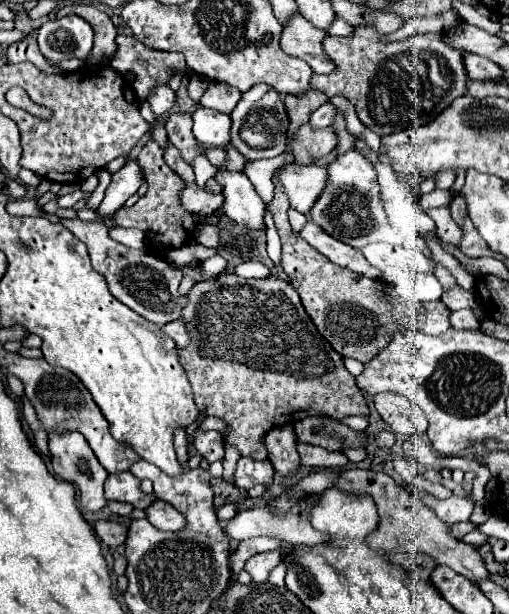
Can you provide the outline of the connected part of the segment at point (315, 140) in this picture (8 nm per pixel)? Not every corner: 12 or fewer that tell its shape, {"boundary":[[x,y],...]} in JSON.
{"boundary":[[306,122],[292,136],[298,164],[326,156],[338,138],[334,128]]}

